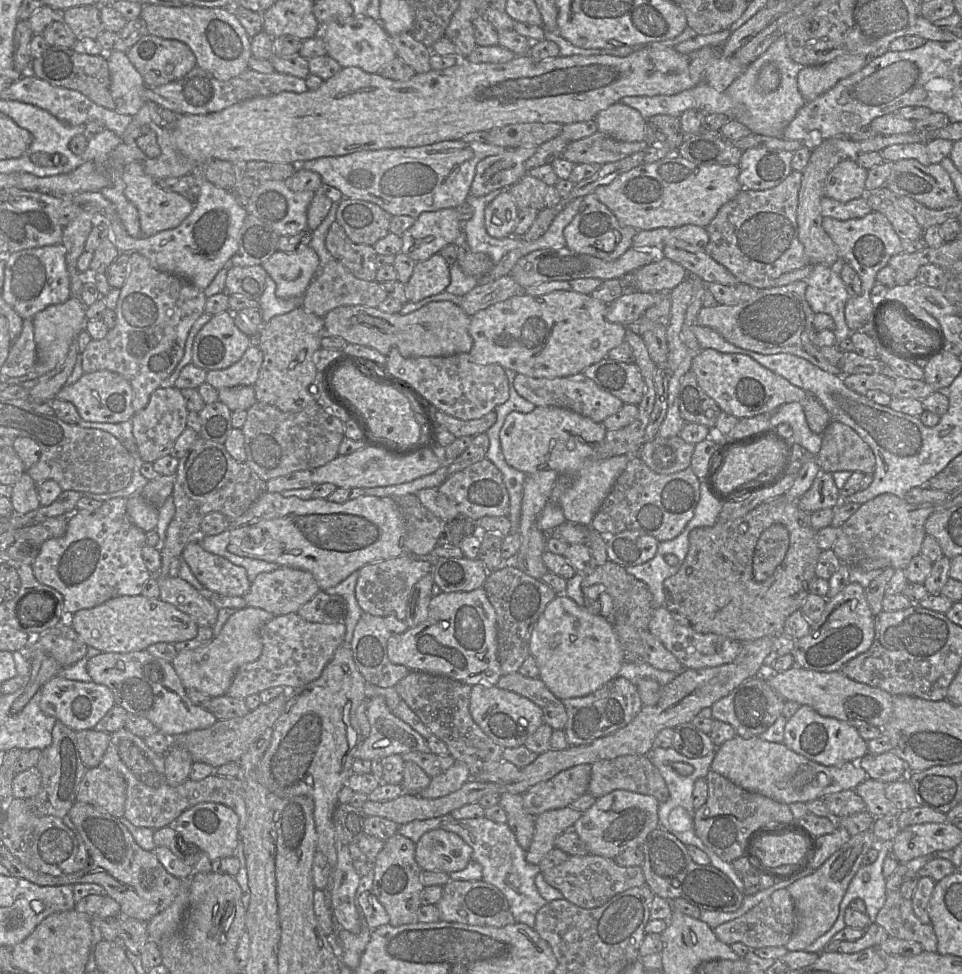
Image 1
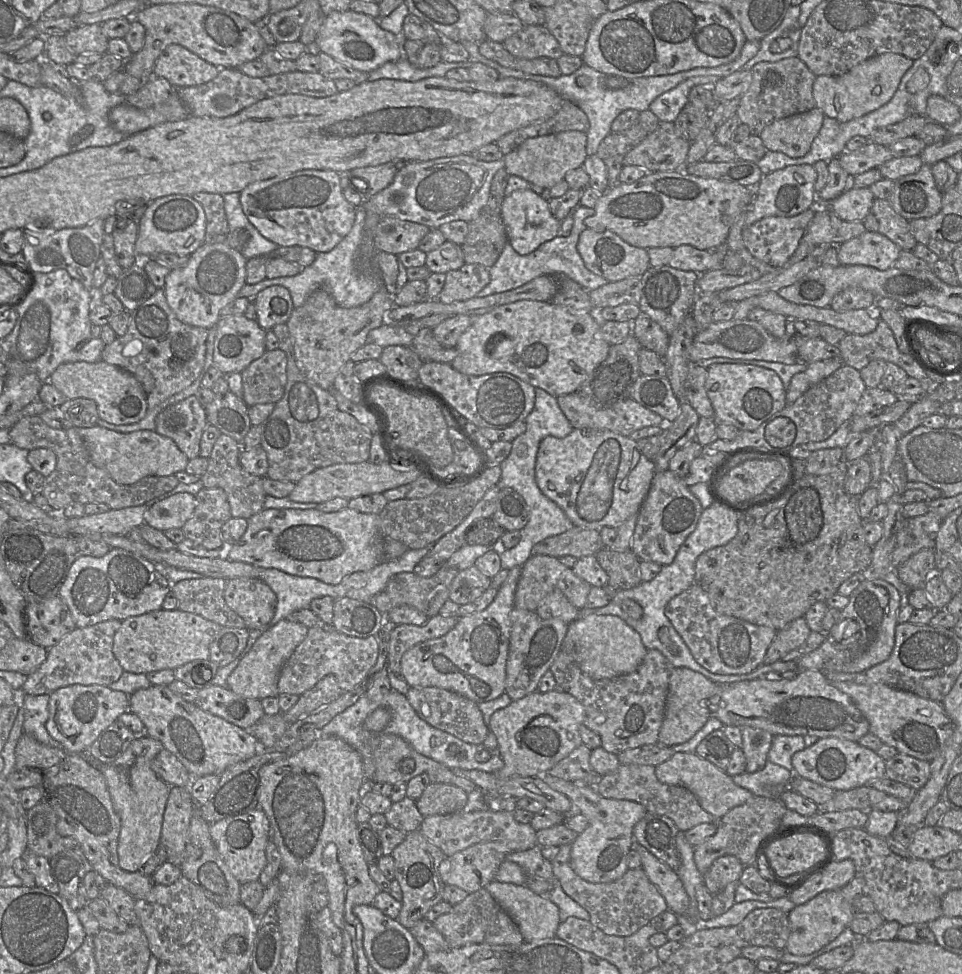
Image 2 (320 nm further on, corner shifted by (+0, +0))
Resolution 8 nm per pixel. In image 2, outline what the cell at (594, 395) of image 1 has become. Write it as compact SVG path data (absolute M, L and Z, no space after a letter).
M574 392L558 396L557 402L569 422L576 429L609 430L628 437L634 431L648 426L659 426L662 430L666 429L666 422L660 415L642 406L632 398L624 398L609 407L598 407L588 398Z

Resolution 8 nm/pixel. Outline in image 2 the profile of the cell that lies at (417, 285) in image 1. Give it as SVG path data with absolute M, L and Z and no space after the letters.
M464 264L457 270L445 274L445 283L437 300L450 304L476 297L489 283L490 273L480 264Z

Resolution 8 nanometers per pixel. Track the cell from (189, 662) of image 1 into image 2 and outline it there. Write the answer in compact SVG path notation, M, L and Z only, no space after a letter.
M289 619L280 620L269 627L229 675L228 688L239 696L260 701L266 697L278 697L278 680L281 669L297 646L306 638L307 633L308 628L305 625Z

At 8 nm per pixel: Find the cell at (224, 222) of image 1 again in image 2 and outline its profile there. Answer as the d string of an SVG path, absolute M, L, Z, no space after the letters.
M205 242L189 256L186 265L171 269L167 275L164 290L169 306L177 318L188 325L206 329L216 326L221 318L221 309L238 297L240 289L246 284L246 264L247 259L242 252L228 243Z

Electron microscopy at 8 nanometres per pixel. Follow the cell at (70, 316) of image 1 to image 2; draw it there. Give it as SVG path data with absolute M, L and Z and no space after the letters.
M103 360L94 363L63 363L51 374L49 382L67 399L87 398L94 401L99 418L114 425L137 423L145 417L148 410L146 394L136 378Z

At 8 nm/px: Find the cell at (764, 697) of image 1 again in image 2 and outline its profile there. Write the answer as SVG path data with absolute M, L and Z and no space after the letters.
M750 726L741 728L742 750L746 757L746 772L754 773L764 768L773 735L765 730Z

